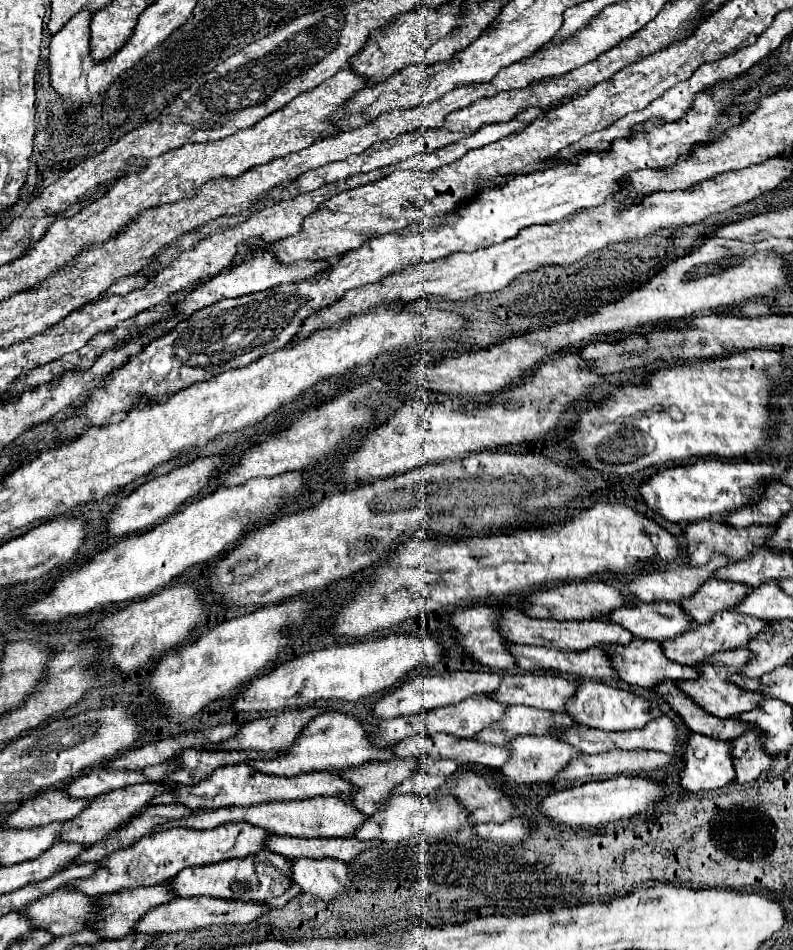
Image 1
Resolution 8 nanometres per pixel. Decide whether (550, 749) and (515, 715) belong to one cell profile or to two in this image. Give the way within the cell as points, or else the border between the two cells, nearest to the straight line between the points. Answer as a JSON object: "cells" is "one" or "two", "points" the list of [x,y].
{"cells":"two","points":[[507,747],[507,743],[516,738],[516,736],[543,736],[550,734]]}

